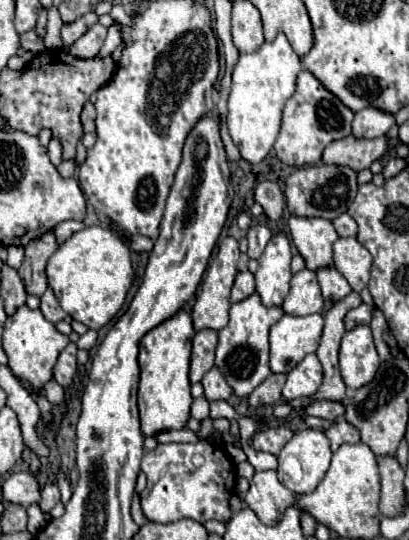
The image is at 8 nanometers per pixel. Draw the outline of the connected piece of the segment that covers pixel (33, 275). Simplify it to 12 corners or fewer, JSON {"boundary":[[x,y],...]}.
{"boundary":[[53,232],[25,246],[19,276],[27,294],[47,290],[45,264],[59,246]]}

